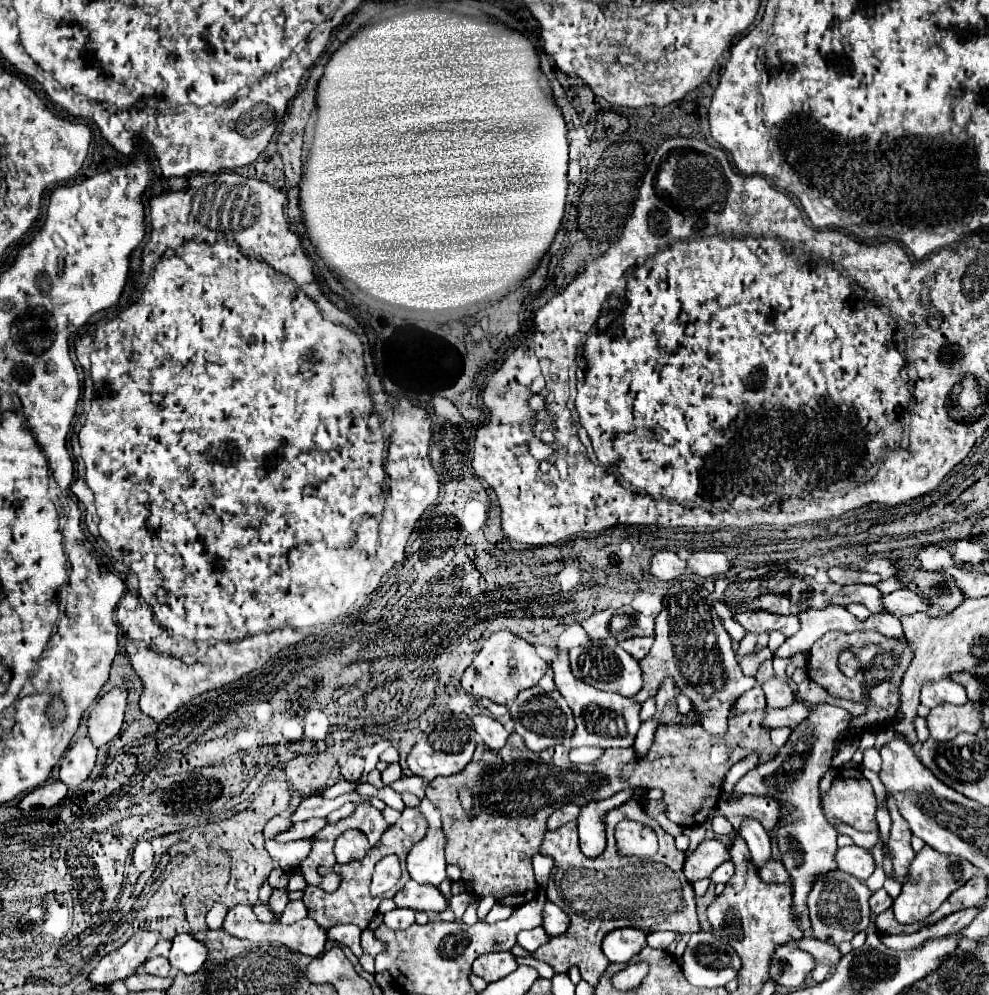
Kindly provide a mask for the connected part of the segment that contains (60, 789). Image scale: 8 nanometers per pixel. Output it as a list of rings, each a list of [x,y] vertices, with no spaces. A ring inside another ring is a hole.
[[[52,780],[52,782],[46,782],[42,784],[40,788],[36,788],[34,792],[26,794],[22,798],[22,802],[18,804],[22,810],[32,810],[36,806],[44,806],[44,808],[50,808],[54,804],[58,804],[68,792],[68,786],[62,782],[62,780]]]

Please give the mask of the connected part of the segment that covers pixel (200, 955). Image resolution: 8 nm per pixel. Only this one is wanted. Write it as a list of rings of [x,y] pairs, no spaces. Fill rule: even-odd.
[[[178,934],[172,942],[168,960],[172,968],[182,970],[184,974],[194,974],[208,960],[208,948],[202,940],[196,940],[192,934]]]

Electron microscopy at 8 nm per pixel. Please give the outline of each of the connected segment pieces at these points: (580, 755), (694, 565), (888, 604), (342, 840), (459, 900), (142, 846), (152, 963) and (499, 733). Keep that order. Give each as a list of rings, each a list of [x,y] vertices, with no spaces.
[[[572,748],[570,750],[570,760],[572,764],[588,764],[588,762],[594,762],[604,750],[598,750],[598,748]]]
[[[706,550],[692,552],[688,556],[686,564],[688,564],[690,572],[704,576],[704,578],[724,574],[730,568],[730,562],[726,560],[726,556],[722,552],[706,552]]]
[[[906,588],[882,596],[882,604],[884,604],[886,612],[890,612],[898,618],[904,614],[916,614],[916,612],[926,610],[926,604],[922,604],[922,600],[918,600],[918,594],[906,590]]]
[[[346,830],[336,838],[336,844],[334,844],[334,856],[338,864],[362,860],[368,850],[370,850],[370,842],[360,830]]]
[[[466,892],[460,894],[460,896],[452,896],[452,898],[450,898],[450,910],[456,914],[456,920],[460,920],[462,912],[466,910],[466,906],[468,906],[468,896],[466,896]]]
[[[144,840],[144,842],[136,844],[134,854],[132,854],[132,862],[138,868],[138,872],[144,872],[144,870],[148,870],[152,866],[152,856],[154,856],[154,852],[152,852],[150,842]]]
[[[150,958],[150,960],[146,960],[144,966],[146,966],[146,972],[150,972],[150,974],[168,976],[168,972],[170,972],[168,960],[162,960],[162,958]]]
[[[474,716],[472,718],[472,726],[474,730],[480,734],[482,742],[494,750],[502,748],[506,744],[506,738],[508,738],[508,732],[504,730],[504,726],[496,720],[496,718],[490,718],[490,716]]]

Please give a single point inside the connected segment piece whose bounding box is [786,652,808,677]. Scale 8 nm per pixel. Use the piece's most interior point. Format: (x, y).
(800, 660)

